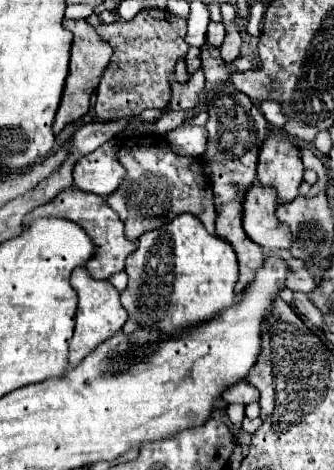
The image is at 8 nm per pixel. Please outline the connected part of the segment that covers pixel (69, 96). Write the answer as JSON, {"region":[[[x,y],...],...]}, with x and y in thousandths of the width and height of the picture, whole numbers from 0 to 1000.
{"region":[[[189,43],[189,55],[219,68],[219,98],[213,98],[213,128],[207,128],[207,162],[195,174],[195,191],[189,191],[189,209],[183,209],[183,226],[171,234],[165,260],[159,260],[159,281],[177,285],[201,264],[237,255],[243,247],[260,243],[266,234],[266,213],[278,191],[296,179],[296,166],[308,157],[308,149],[320,145],[326,128],[332,128],[332,98],[302,85],[284,68],[284,60],[272,60],[254,43]]]}

